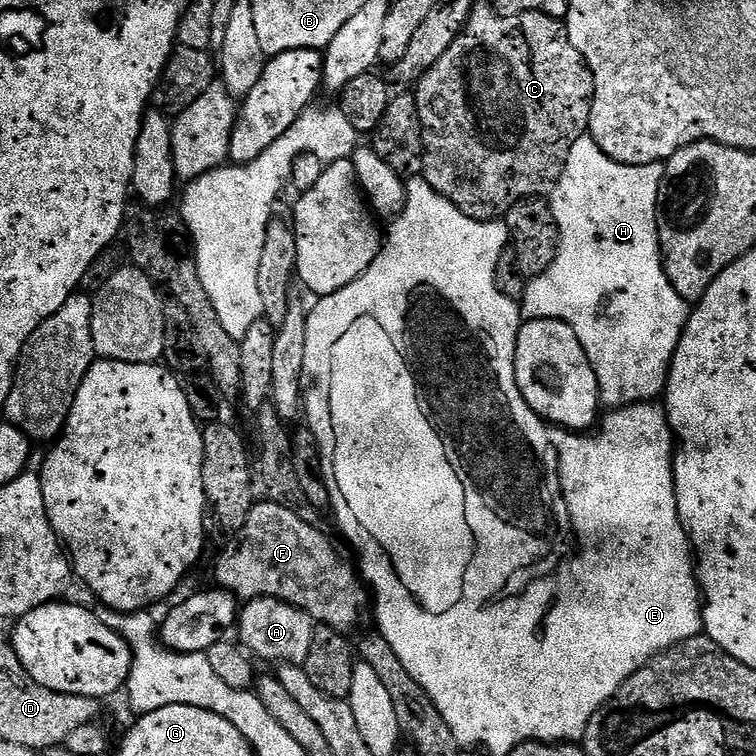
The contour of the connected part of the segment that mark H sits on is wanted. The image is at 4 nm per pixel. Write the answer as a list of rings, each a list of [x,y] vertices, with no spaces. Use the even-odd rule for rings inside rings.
[[[585,134],[582,138],[578,138],[578,142],[574,142],[566,166],[562,170],[560,181],[550,193],[550,203],[560,231],[558,254],[554,258],[550,270],[546,270],[541,276],[531,277],[525,283],[528,285],[524,288],[524,297],[519,297],[518,300],[520,315],[524,320],[561,320],[566,322],[566,326],[570,326],[570,330],[574,330],[574,334],[578,334],[578,342],[582,342],[582,350],[586,350],[586,358],[590,358],[590,366],[594,366],[594,374],[598,378],[601,405],[608,410],[627,408],[630,404],[652,402],[663,397],[668,386],[668,368],[672,365],[676,347],[684,333],[684,327],[688,325],[689,301],[683,300],[678,294],[678,290],[674,290],[674,286],[668,281],[668,276],[664,273],[664,258],[660,254],[660,239],[656,225],[656,203],[658,202],[660,179],[663,177],[663,163],[630,166],[622,162],[614,162],[614,158],[607,156],[592,141],[591,135]]]

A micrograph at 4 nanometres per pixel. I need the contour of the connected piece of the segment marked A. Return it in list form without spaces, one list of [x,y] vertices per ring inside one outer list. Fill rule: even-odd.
[[[259,596],[256,600],[247,601],[238,612],[239,643],[253,657],[261,656],[264,660],[276,660],[280,664],[303,665],[310,654],[313,627],[314,621],[304,609],[272,596]]]

